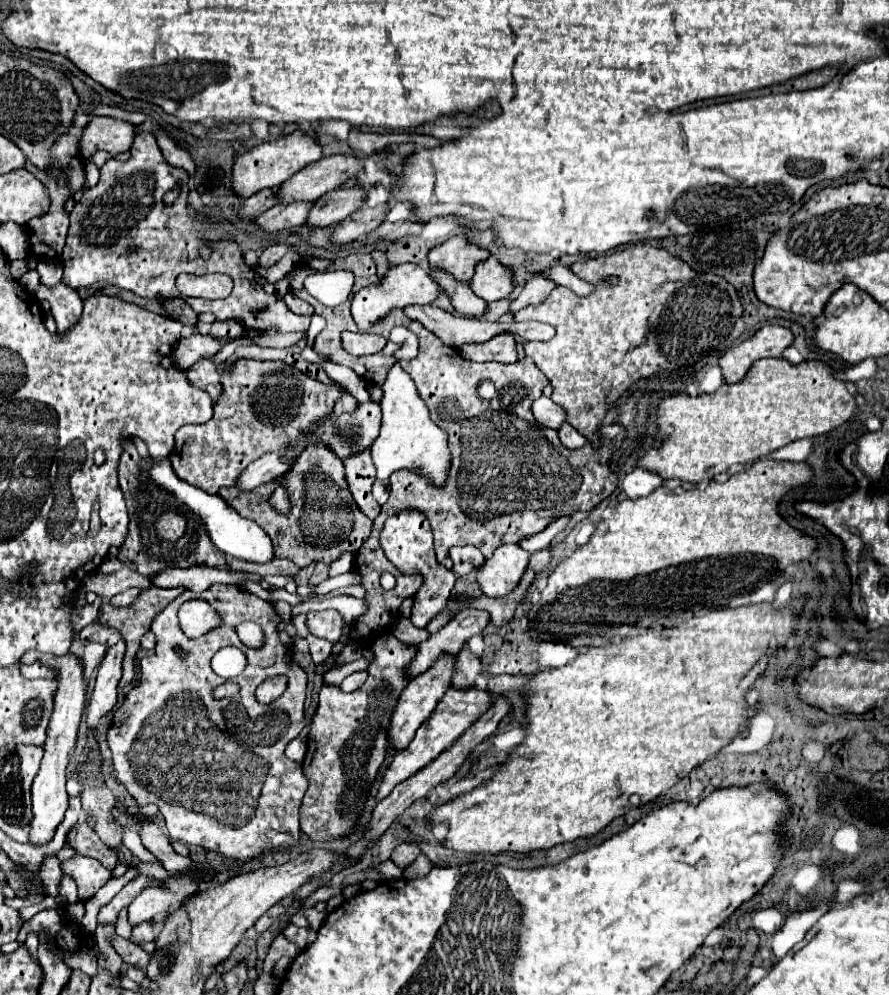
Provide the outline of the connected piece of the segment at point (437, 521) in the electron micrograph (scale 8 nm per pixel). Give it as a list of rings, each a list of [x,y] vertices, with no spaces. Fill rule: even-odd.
[[[392,311],[384,321],[374,325],[370,333],[388,337],[390,329],[396,325],[408,327],[420,339],[418,357],[412,361],[398,363],[404,371],[408,371],[408,375],[416,383],[416,391],[420,399],[426,403],[432,421],[448,433],[452,467],[448,483],[442,489],[434,489],[418,473],[406,469],[392,473],[390,499],[382,505],[380,515],[374,519],[372,533],[356,551],[354,561],[354,571],[362,575],[362,587],[366,589],[364,599],[368,603],[366,613],[354,623],[356,631],[360,633],[358,643],[362,647],[370,647],[378,635],[394,629],[398,621],[400,603],[406,597],[414,597],[422,583],[420,575],[408,577],[404,573],[398,573],[398,569],[392,563],[388,563],[378,543],[378,535],[382,531],[384,521],[396,515],[400,509],[414,507],[428,517],[434,531],[436,559],[446,569],[452,569],[448,549],[454,545],[474,545],[485,558],[491,557],[500,543],[520,543],[522,539],[544,531],[558,517],[572,515],[574,511],[592,511],[600,501],[608,499],[618,487],[616,473],[610,471],[610,467],[604,461],[604,453],[594,449],[590,439],[584,447],[570,451],[560,445],[556,431],[542,427],[538,431],[538,423],[532,419],[530,405],[536,397],[542,395],[542,389],[544,385],[548,385],[548,379],[530,357],[524,357],[522,361],[510,365],[500,365],[494,361],[468,361],[460,357],[460,353],[454,347],[442,343],[424,325],[406,317],[402,311]],[[484,379],[492,381],[496,387],[496,397],[490,401],[482,401],[478,397],[478,385]],[[592,457],[598,457],[596,465],[592,465]],[[498,495],[500,503],[490,501],[498,499]],[[506,497],[508,503],[526,503],[526,507],[522,511],[510,511]],[[470,515],[476,515],[476,521],[473,522]],[[384,571],[390,571],[396,577],[396,587],[392,591],[380,591],[380,575]]]

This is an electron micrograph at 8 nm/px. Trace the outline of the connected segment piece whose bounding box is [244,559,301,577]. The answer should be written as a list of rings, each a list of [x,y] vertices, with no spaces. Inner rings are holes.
[[[274,559],[273,561],[266,563],[268,567],[256,567],[253,571],[244,571],[249,573],[259,574],[261,576],[267,575],[283,575],[283,576],[292,576],[300,572],[300,568],[295,565],[293,562],[287,559]]]

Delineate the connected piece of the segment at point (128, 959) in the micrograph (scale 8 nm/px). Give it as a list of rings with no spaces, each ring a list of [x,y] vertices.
[[[112,935],[110,939],[110,945],[116,949],[116,953],[122,957],[122,961],[126,965],[136,965],[136,967],[146,967],[148,961],[150,961],[150,953],[146,953],[140,945],[136,943],[130,943],[126,939],[122,939],[120,935]]]

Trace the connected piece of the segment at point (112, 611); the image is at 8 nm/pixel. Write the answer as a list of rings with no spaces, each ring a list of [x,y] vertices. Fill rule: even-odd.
[[[150,587],[150,589],[144,589],[142,595],[138,597],[138,601],[134,603],[134,607],[114,607],[112,603],[108,603],[106,599],[100,603],[100,611],[98,611],[98,617],[96,617],[96,623],[104,625],[104,627],[114,627],[120,631],[122,639],[126,641],[126,653],[123,660],[123,674],[118,685],[118,695],[123,694],[123,688],[132,682],[135,678],[135,666],[134,655],[136,651],[140,649],[140,639],[142,635],[150,629],[156,613],[160,613],[160,609],[164,609],[172,599],[176,599],[182,591],[186,591],[186,587],[178,587],[178,589],[160,589],[160,587]]]

